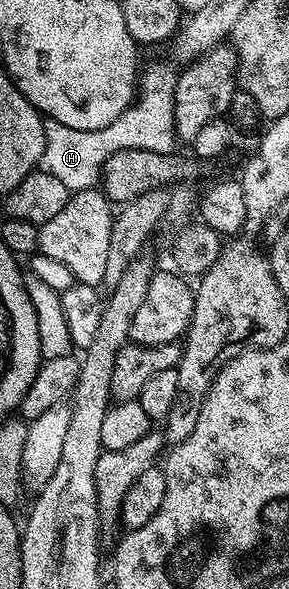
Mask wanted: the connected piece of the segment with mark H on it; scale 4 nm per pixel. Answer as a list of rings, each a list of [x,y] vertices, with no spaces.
[[[169,59],[165,63],[157,61],[148,68],[146,66],[137,85],[135,102],[100,131],[70,129],[54,121],[48,122],[44,126],[45,153],[42,154],[40,170],[56,177],[68,191],[74,193],[94,188],[100,180],[104,163],[117,152],[147,149],[150,152],[172,154],[177,144],[174,93],[178,74],[178,66]]]

